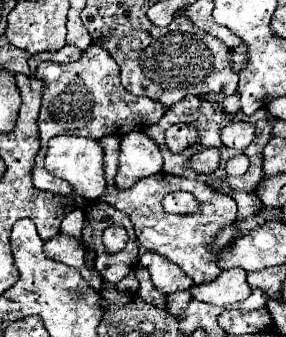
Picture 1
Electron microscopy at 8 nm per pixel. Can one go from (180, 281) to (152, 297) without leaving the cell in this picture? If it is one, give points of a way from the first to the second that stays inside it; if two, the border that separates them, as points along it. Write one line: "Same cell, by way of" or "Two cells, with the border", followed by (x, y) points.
Two cells, with the border (139, 267), (146, 268), (149, 271), (149, 276), (152, 278), (153, 288), (156, 288), (157, 292), (161, 293), (161, 296), (167, 296)

